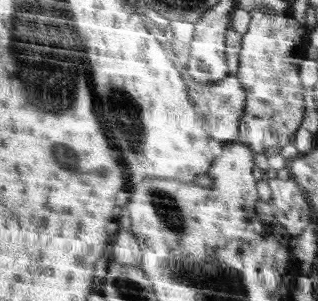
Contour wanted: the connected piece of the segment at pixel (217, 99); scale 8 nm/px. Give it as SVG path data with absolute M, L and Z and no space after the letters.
M181 67L182 75L191 88L192 100L205 114L208 132L219 145L231 143L238 136L239 120L244 112L246 93L236 74L208 85L197 85Z

